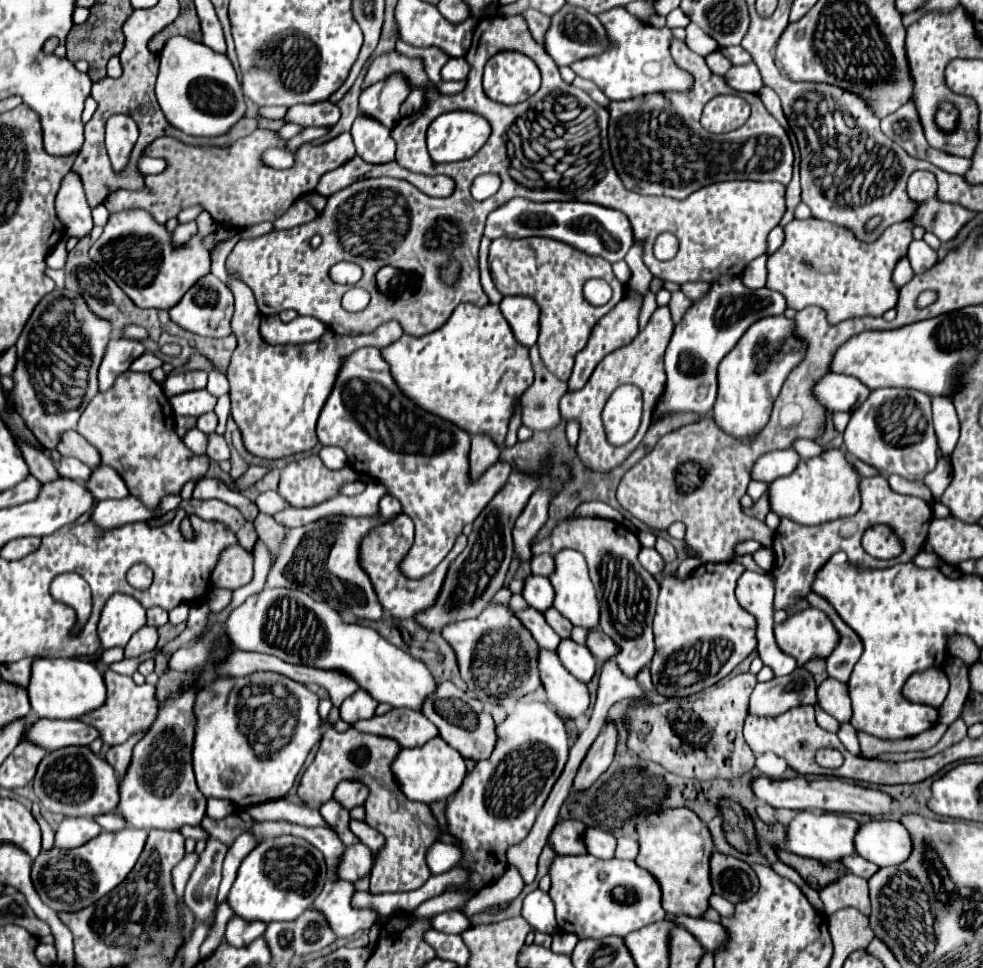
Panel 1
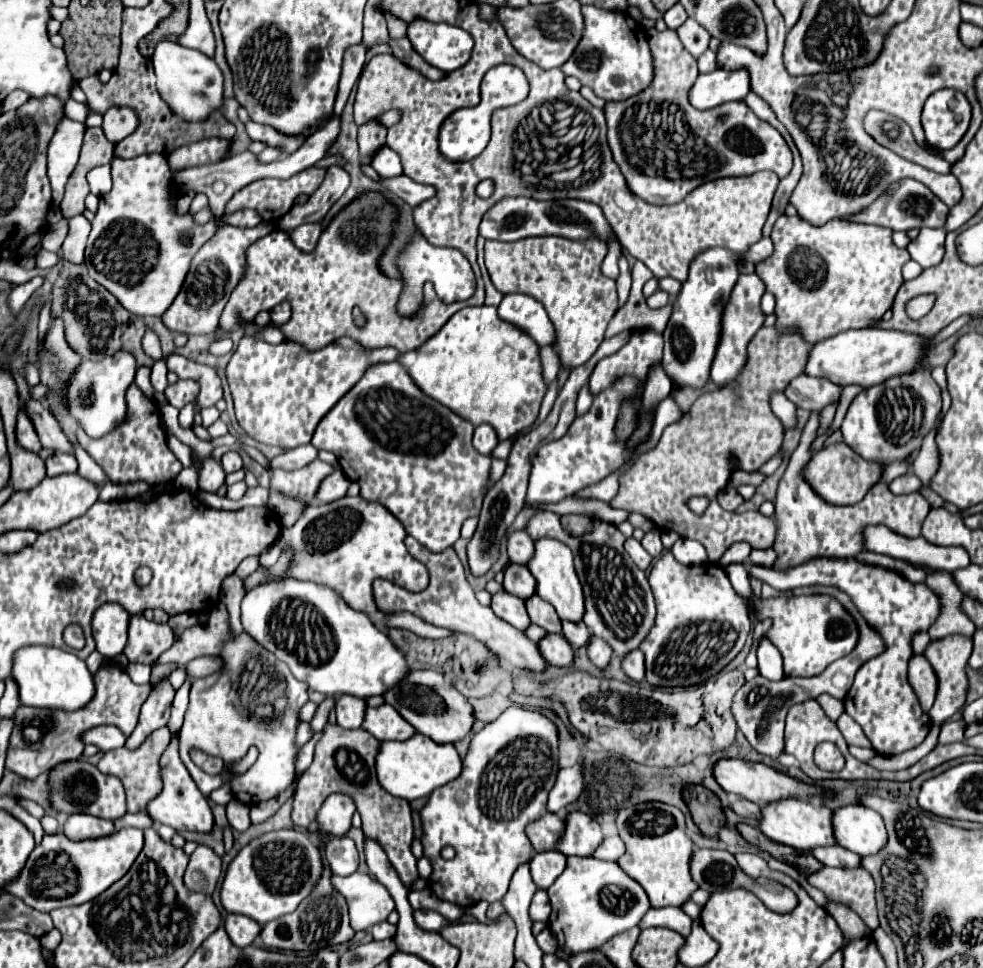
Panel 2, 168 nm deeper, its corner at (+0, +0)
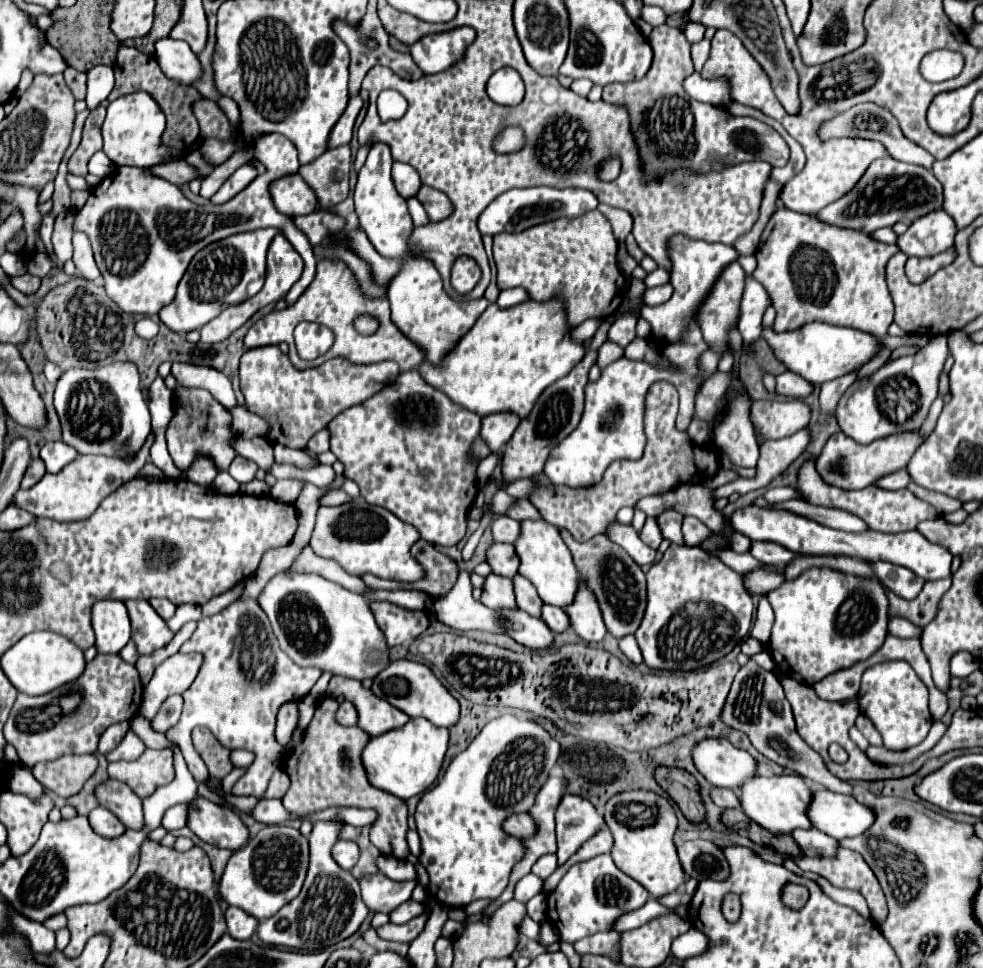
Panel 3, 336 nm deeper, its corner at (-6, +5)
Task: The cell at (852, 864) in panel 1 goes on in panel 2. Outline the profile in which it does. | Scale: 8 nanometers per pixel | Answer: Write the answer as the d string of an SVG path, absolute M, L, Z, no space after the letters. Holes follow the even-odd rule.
M822 846L810 850L810 854L824 866L836 866L836 868L856 868L860 866L860 858L854 852L848 852L840 846Z

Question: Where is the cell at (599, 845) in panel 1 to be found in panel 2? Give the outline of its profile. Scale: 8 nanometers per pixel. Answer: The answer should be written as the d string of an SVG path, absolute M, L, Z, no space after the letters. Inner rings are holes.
M568 812L566 828L556 850L564 856L590 856L602 842L600 824L584 812Z

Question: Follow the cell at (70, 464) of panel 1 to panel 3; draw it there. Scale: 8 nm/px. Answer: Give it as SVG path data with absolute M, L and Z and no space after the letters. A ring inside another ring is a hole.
M54 441L42 447L40 457L44 459L48 473L58 473L60 469L64 469L68 463L72 463L78 457L78 451L66 445L64 441Z

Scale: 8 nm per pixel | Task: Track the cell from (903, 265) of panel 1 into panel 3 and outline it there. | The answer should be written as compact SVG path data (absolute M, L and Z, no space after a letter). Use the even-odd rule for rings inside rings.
M950 247L948 251L934 255L934 257L908 257L906 261L906 275L912 283L922 283L926 281L930 275L934 275L940 267L946 267L948 263L952 263L952 259L956 257L954 247Z

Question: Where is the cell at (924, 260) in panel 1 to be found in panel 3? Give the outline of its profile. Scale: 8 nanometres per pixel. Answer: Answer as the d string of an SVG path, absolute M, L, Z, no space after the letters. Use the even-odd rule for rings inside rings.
M932 211L910 225L910 229L898 237L898 247L906 255L914 257L934 257L948 251L954 245L956 223L946 211Z

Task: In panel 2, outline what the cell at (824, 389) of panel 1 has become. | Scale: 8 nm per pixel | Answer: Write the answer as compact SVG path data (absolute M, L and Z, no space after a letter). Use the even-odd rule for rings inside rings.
M800 374L786 386L784 394L798 408L820 410L820 408L826 408L830 402L838 400L842 394L842 388L836 384L830 384L830 380L818 380L818 378Z

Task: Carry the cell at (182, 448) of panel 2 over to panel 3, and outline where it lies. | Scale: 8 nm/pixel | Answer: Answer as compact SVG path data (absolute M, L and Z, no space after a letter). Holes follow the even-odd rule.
M200 455L200 457L184 471L184 479L194 481L194 483L200 483L200 485L204 485L204 487L210 487L218 473L220 473L220 471L218 471L214 459Z

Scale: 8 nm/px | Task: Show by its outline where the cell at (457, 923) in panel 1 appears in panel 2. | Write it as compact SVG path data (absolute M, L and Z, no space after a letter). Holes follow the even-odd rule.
M428 908L414 910L414 920L416 920L418 928L422 928L422 930L434 930L434 932L438 932L440 928L444 928L448 924L442 914L438 914L434 910L428 910Z

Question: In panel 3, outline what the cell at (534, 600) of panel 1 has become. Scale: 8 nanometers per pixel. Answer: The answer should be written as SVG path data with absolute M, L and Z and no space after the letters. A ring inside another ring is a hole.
M494 543L490 549L488 549L488 563L492 565L492 571L496 575L502 575L502 577L514 577L518 575L518 567L520 567L520 559L516 555L516 549L514 545L508 545L508 543Z

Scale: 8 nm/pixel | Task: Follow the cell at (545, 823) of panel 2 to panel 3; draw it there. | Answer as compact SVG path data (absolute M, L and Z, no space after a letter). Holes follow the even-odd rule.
M520 813L520 815L508 817L508 823L504 823L504 829L510 835L516 835L520 839L528 839L528 837L536 835L536 821L532 819L530 813Z

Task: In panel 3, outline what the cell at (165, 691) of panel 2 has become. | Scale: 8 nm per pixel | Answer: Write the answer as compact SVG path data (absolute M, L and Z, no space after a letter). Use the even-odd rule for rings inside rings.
M122 741L114 751L110 751L108 755L106 755L106 759L108 761L120 761L120 759L124 759L124 761L132 761L132 759L138 759L138 755L140 753L144 753L144 743L140 743L140 741Z

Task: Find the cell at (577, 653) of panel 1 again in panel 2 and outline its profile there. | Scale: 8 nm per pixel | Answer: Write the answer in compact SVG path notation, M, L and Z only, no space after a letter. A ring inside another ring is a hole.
M546 634L538 642L538 650L548 664L554 666L568 666L572 664L572 646L566 642L562 634Z

